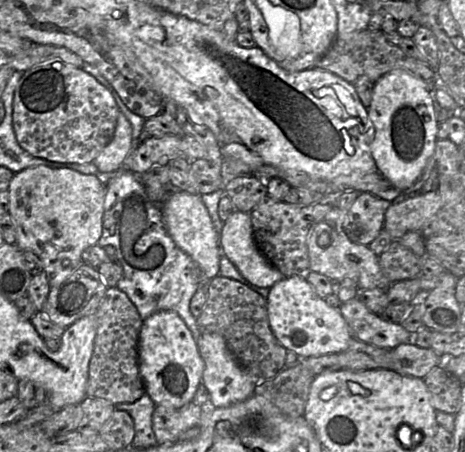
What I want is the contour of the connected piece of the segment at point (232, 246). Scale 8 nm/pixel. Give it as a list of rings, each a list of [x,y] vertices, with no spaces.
[[[234,211],[224,221],[220,234],[220,248],[222,256],[226,255],[252,285],[270,288],[285,278],[257,248],[251,215],[248,212]]]

